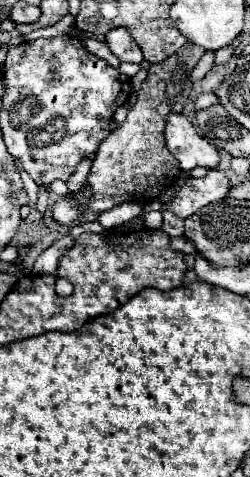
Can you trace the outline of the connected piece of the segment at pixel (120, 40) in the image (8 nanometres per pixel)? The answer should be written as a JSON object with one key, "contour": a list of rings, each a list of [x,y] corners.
{"contour":[[[124,28],[110,30],[106,34],[106,44],[110,46],[112,54],[118,56],[120,62],[136,62],[136,64],[140,64],[144,60],[142,50],[134,44],[132,34],[128,30],[124,30]]]}

